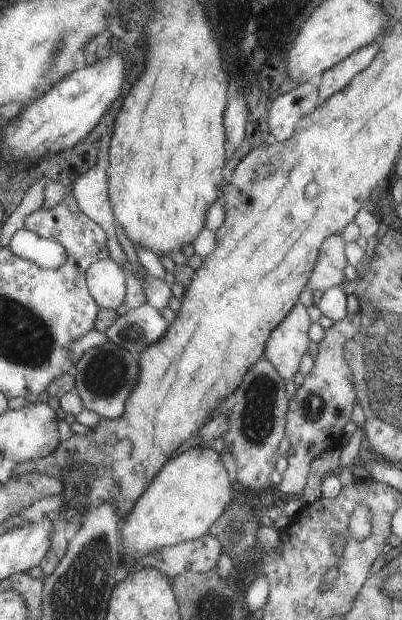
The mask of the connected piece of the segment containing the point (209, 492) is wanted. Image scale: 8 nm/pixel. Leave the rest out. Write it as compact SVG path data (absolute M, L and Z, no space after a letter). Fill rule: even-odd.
M196 445L171 458L122 522L125 542L122 564L135 563L150 551L208 535L210 527L233 501L235 487L219 451L212 447Z

